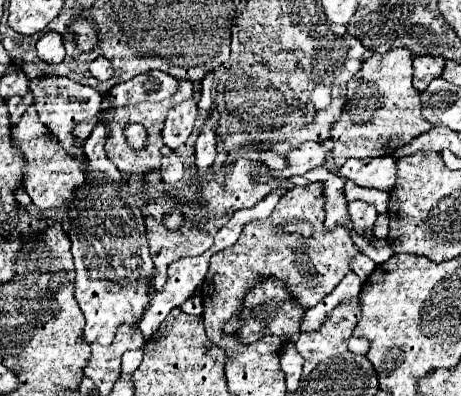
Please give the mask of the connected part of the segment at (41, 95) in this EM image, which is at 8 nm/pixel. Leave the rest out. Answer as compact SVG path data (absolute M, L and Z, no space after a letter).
M48 76L48 78L34 78L30 82L30 94L34 96L34 108L38 110L38 116L40 116L40 122L44 126L50 128L50 132L54 132L54 136L60 140L60 144L64 146L64 150L74 150L74 154L78 154L78 150L82 148L76 148L72 146L74 142L74 136L72 136L72 128L86 120L86 118L92 118L100 112L100 102L102 102L102 96L92 90L92 88L84 88L76 82L70 82L68 78L60 78L60 76Z

